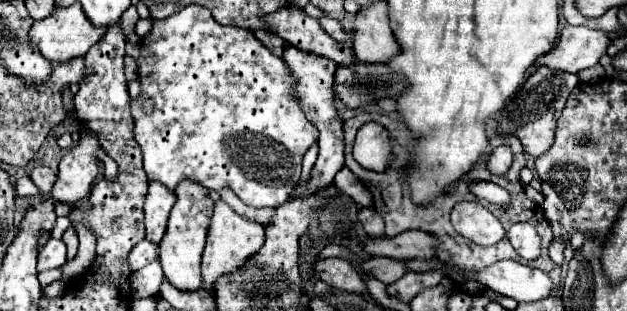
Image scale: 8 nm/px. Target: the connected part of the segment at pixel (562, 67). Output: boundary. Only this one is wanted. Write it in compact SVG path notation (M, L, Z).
M566 25L556 47L550 53L540 55L534 63L534 69L544 65L564 73L580 73L582 69L594 67L606 53L608 45L610 39L604 31Z

